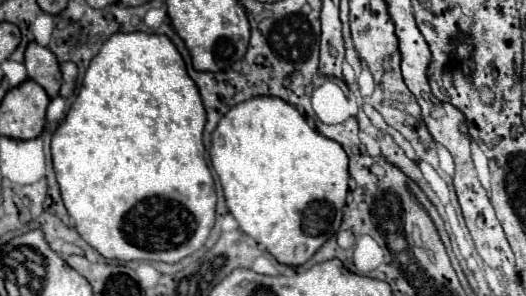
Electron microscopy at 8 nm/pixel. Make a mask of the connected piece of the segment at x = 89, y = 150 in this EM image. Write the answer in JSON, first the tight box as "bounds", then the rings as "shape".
{"bounds":[52,33,216,263],"shape":[[[116,33],[112,35],[98,55],[92,59],[76,101],[72,103],[70,111],[66,113],[66,119],[58,125],[58,129],[52,135],[52,161],[56,171],[56,181],[60,185],[60,197],[64,201],[64,207],[68,215],[74,219],[74,227],[80,233],[80,237],[94,247],[102,257],[116,259],[116,261],[164,261],[164,263],[176,263],[194,251],[198,251],[204,241],[210,235],[210,229],[214,227],[214,207],[216,207],[216,191],[214,191],[214,179],[204,159],[204,145],[202,145],[202,131],[206,123],[206,113],[200,101],[200,93],[194,85],[194,81],[186,73],[186,65],[172,45],[172,41],[166,35],[156,33]]]}

